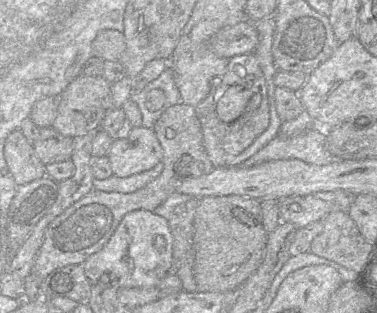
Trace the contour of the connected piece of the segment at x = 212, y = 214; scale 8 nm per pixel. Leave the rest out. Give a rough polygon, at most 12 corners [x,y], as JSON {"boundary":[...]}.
{"boundary":[[200,199],[198,292],[227,292],[261,263],[260,200]]}

